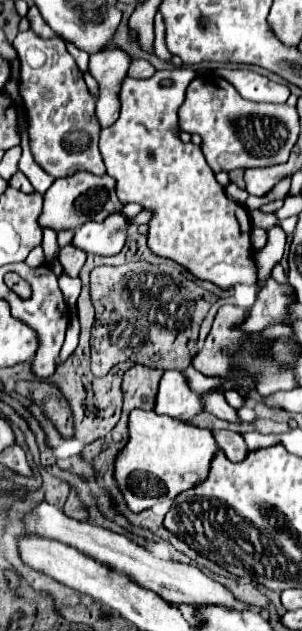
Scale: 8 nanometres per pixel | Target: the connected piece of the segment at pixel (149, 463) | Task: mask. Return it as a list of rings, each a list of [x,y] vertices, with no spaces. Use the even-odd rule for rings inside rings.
[[[131,410],[127,430],[129,438],[113,462],[113,480],[131,512],[141,512],[161,500],[173,500],[177,492],[205,480],[217,450],[217,442],[209,430],[147,410]]]

